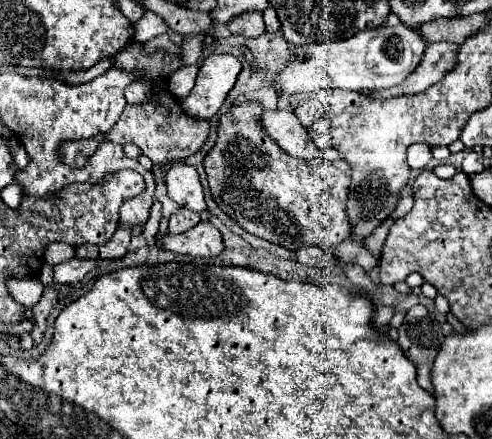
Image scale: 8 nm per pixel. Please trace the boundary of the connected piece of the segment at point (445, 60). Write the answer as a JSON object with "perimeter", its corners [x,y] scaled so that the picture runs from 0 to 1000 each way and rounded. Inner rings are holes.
{"perimeter":[[[878,98],[874,112],[866,112],[866,130],[858,130],[858,148],[850,148],[850,157],[841,166],[833,166],[833,175],[825,175],[825,185],[817,185],[817,194],[805,194],[801,203],[789,203],[780,212],[760,212],[760,221],[809,221],[809,216],[841,216],[841,212],[858,212],[870,198],[878,198],[882,189],[890,189],[911,162],[923,157],[923,148],[931,144],[931,116],[935,103],[927,98]]]}

